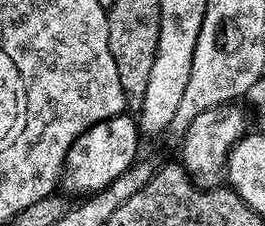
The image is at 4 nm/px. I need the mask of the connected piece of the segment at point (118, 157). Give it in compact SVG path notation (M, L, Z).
M122 112L87 128L65 153L65 169L61 175L60 185L66 186L77 196L88 196L102 190L111 180L123 176L127 168L138 161L137 138L139 139L139 122L129 112Z

